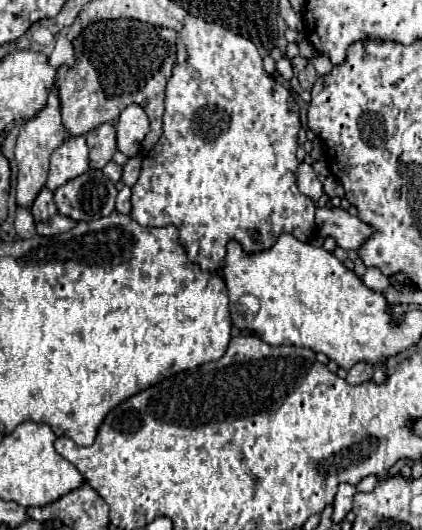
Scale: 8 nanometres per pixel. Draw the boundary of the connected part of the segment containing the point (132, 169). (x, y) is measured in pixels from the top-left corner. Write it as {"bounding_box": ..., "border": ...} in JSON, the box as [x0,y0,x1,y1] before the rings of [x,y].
{"bounding_box":[122,155,142,187],"border":[[[136,155],[136,157],[130,157],[126,161],[126,165],[122,167],[122,183],[132,187],[136,181],[138,181],[138,175],[140,175],[140,163],[142,163],[142,155]]]}

